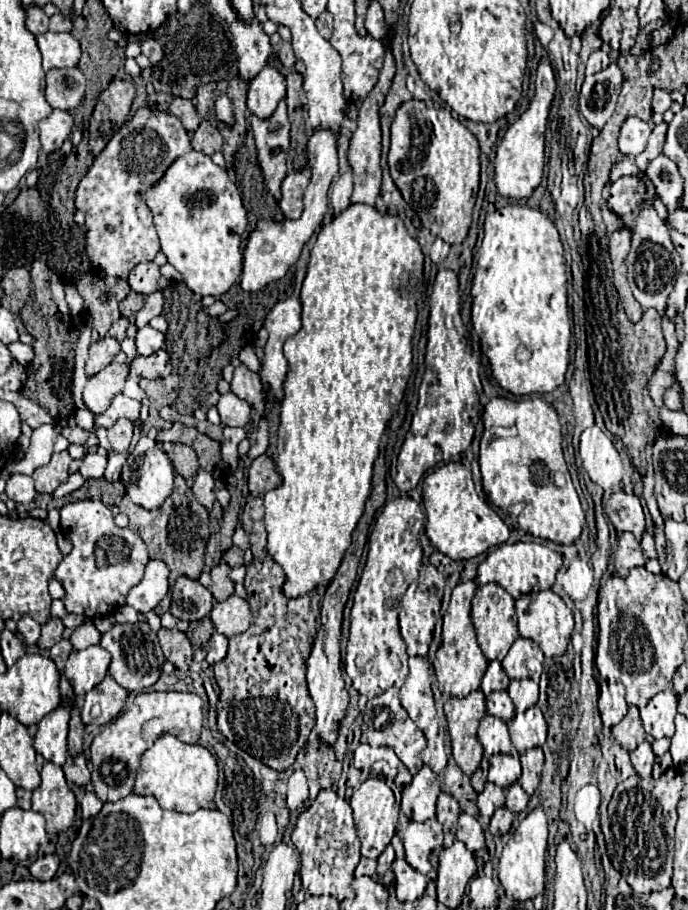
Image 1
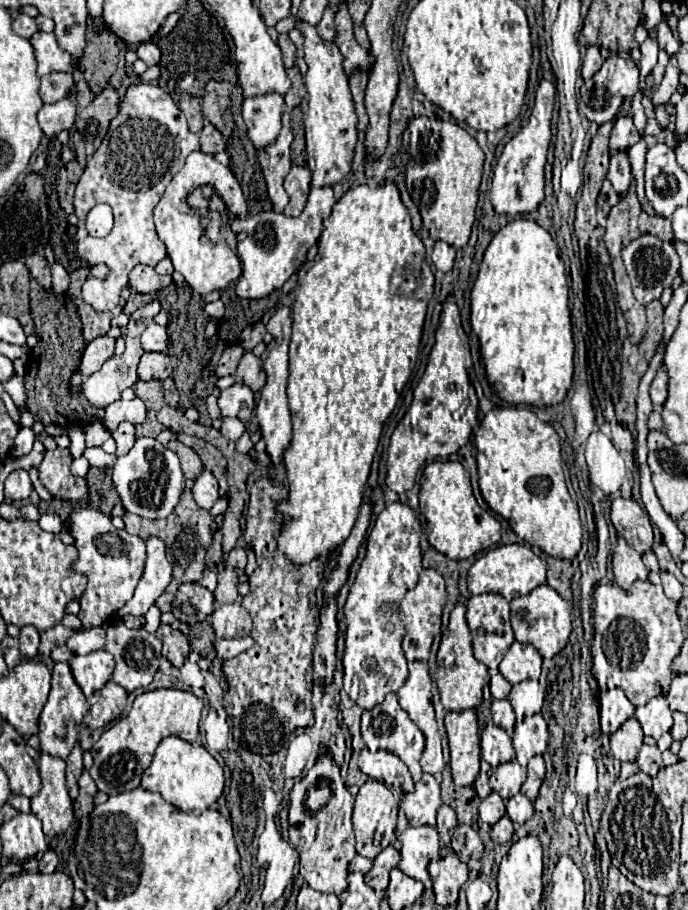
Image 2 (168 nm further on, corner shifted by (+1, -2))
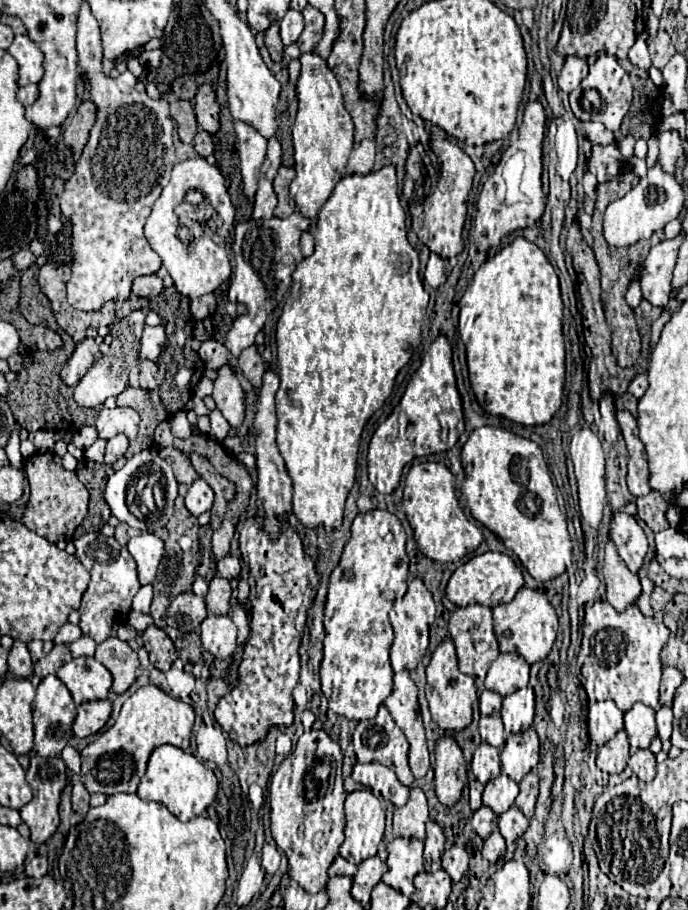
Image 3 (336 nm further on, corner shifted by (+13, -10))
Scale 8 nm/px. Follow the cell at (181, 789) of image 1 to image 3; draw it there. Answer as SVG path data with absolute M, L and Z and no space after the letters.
M163 744L153 750L137 794L141 800L155 800L165 804L173 816L177 816L181 822L187 822L205 812L207 806L215 800L217 778L213 770L201 764L193 754L171 744Z

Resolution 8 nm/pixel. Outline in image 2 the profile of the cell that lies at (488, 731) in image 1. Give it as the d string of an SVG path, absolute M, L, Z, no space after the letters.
M489 724L481 732L481 758L491 766L509 762L515 758L511 736L497 724Z

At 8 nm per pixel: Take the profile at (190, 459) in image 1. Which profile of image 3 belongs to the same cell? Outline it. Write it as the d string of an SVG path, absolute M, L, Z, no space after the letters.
M161 448L159 456L173 466L173 472L175 472L179 484L191 484L197 478L197 472L193 470L189 456L179 452L177 448Z

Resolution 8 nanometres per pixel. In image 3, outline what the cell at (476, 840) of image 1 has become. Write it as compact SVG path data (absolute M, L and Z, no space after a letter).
M451 846L445 854L443 854L443 870L451 876L453 882L459 882L465 872L467 872L467 866L469 864L469 854L465 852L465 848L459 848L459 846Z

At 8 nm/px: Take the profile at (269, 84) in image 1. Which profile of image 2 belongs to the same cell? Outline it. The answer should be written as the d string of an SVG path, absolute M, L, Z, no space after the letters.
M277 92L253 96L243 102L243 120L255 148L265 148L277 138L283 104L283 96Z

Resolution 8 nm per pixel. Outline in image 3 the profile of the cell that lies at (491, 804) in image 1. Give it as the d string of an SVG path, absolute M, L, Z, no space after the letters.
M481 806L481 808L473 814L473 818L471 818L471 826L473 826L473 830L485 840L485 838L489 838L489 834L497 828L497 814L495 814L491 808Z

